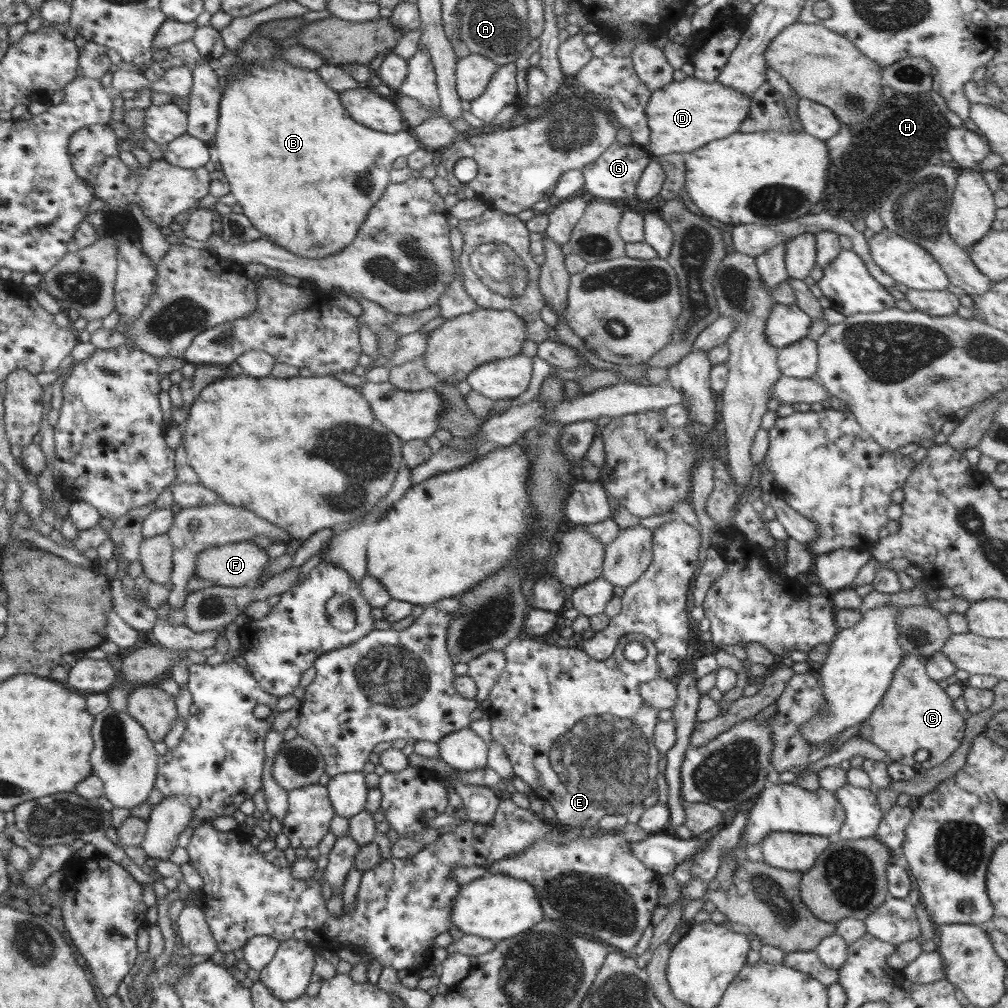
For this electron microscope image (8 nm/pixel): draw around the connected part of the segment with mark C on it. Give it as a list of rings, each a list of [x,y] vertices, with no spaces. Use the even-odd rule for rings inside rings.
[[[905,654],[902,657],[886,693],[857,733],[860,739],[884,750],[893,762],[911,766],[918,771],[948,760],[964,739],[967,716],[956,710],[946,691],[928,676],[926,661],[927,657],[920,654]],[[918,750],[928,750],[926,761],[915,760],[914,755]]]

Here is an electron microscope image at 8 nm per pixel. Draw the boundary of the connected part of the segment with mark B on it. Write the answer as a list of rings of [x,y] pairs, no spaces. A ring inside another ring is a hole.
[[[251,34],[236,50],[238,56],[232,65],[236,76],[221,90],[218,130],[212,142],[218,150],[218,168],[225,174],[241,213],[264,238],[299,258],[332,257],[356,238],[368,210],[391,183],[394,160],[422,146],[408,132],[378,132],[352,120],[342,107],[340,94],[324,84],[317,70],[286,64],[274,42]]]

